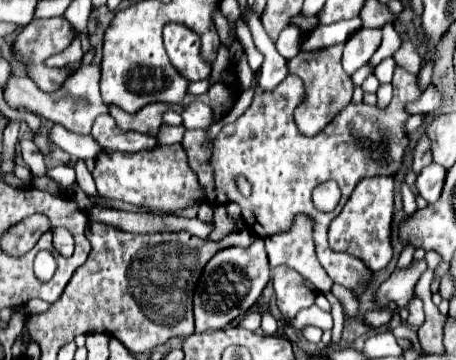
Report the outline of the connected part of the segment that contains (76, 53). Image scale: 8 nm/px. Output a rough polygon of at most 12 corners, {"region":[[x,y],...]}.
{"region":[[79,37],[65,51],[47,59],[49,67],[62,68],[83,59]]}

